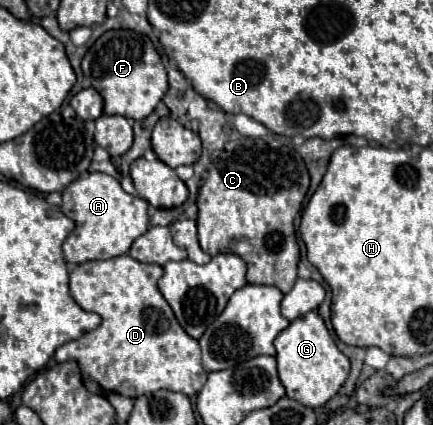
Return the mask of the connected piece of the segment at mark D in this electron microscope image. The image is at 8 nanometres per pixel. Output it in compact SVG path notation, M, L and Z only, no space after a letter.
M120 255L108 261L88 261L78 265L70 273L70 295L84 311L98 313L102 317L102 323L98 329L84 333L80 339L58 347L54 359L58 363L78 361L80 373L86 381L96 381L102 389L132 399L146 393L154 393L158 389L180 391L190 397L200 393L206 381L206 371L200 363L200 345L180 327L172 307L158 291L158 279L162 275L164 271L160 265L144 265L134 261L130 255Z

